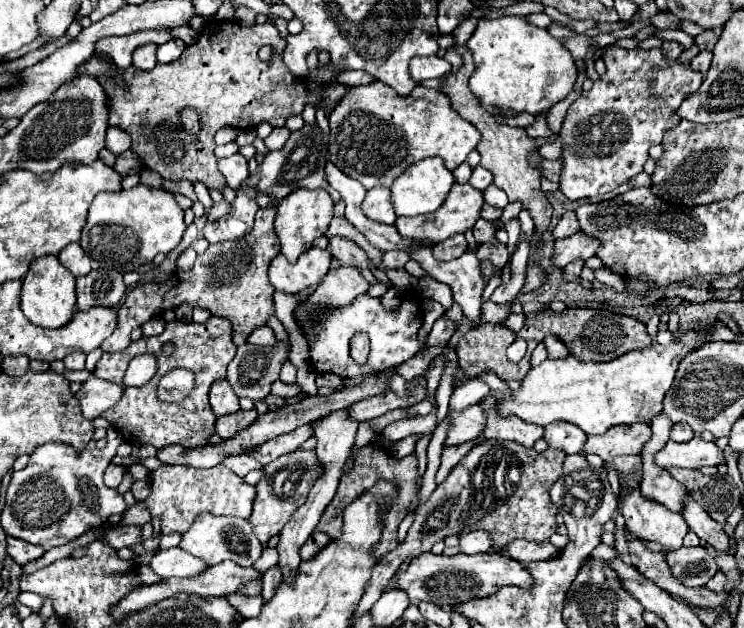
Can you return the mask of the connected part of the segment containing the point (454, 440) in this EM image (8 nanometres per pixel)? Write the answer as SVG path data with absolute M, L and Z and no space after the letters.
M478 404L470 406L462 412L454 412L452 422L450 422L450 430L448 430L448 438L444 444L456 446L456 444L474 440L482 434L484 424L486 424L486 416Z

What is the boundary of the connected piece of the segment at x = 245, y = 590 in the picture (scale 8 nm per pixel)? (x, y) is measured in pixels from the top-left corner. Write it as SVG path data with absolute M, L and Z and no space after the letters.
M250 580L250 582L242 584L240 590L238 590L238 594L242 594L242 596L260 596L260 592L262 592L260 580Z

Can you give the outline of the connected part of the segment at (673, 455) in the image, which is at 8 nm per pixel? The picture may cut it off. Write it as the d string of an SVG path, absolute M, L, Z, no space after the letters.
M694 436L690 442L684 442L684 444L668 440L668 444L654 454L654 462L660 468L718 466L718 464L724 464L724 454L716 448L714 442L706 442L700 436Z

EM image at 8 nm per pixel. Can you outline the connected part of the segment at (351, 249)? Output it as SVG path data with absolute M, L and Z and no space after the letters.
M332 238L328 244L328 250L330 250L332 258L340 262L340 266L360 268L360 272L364 272L364 278L370 284L376 284L376 276L368 268L368 256L358 244L354 244L352 240L346 240L346 238Z

